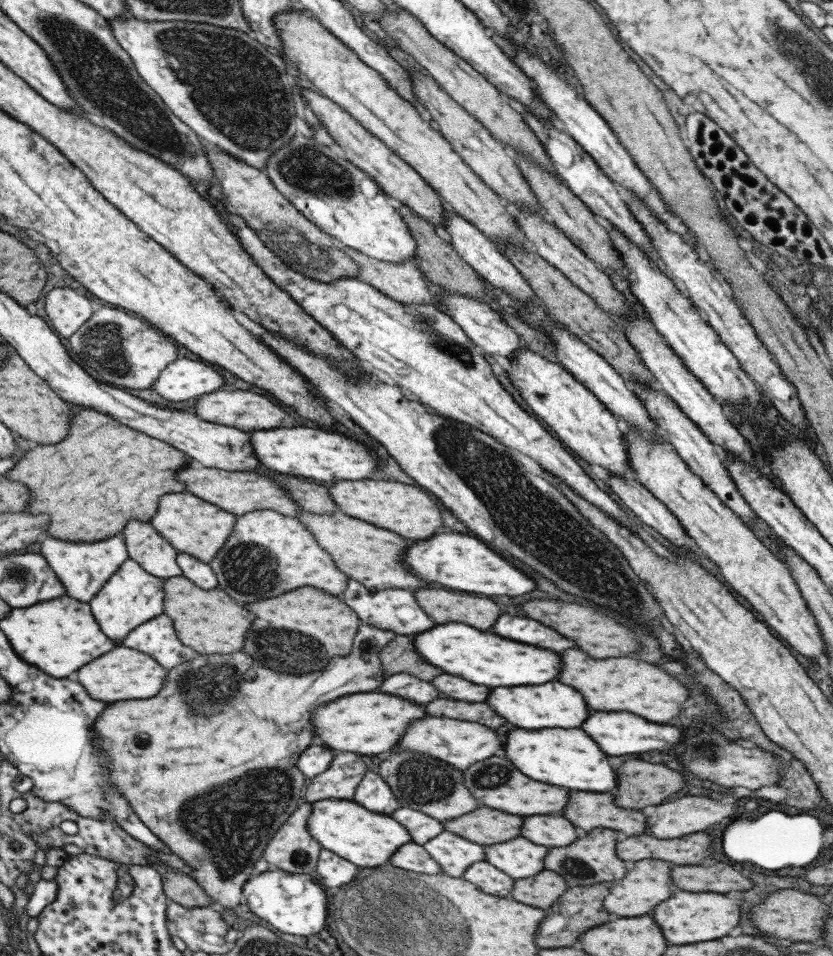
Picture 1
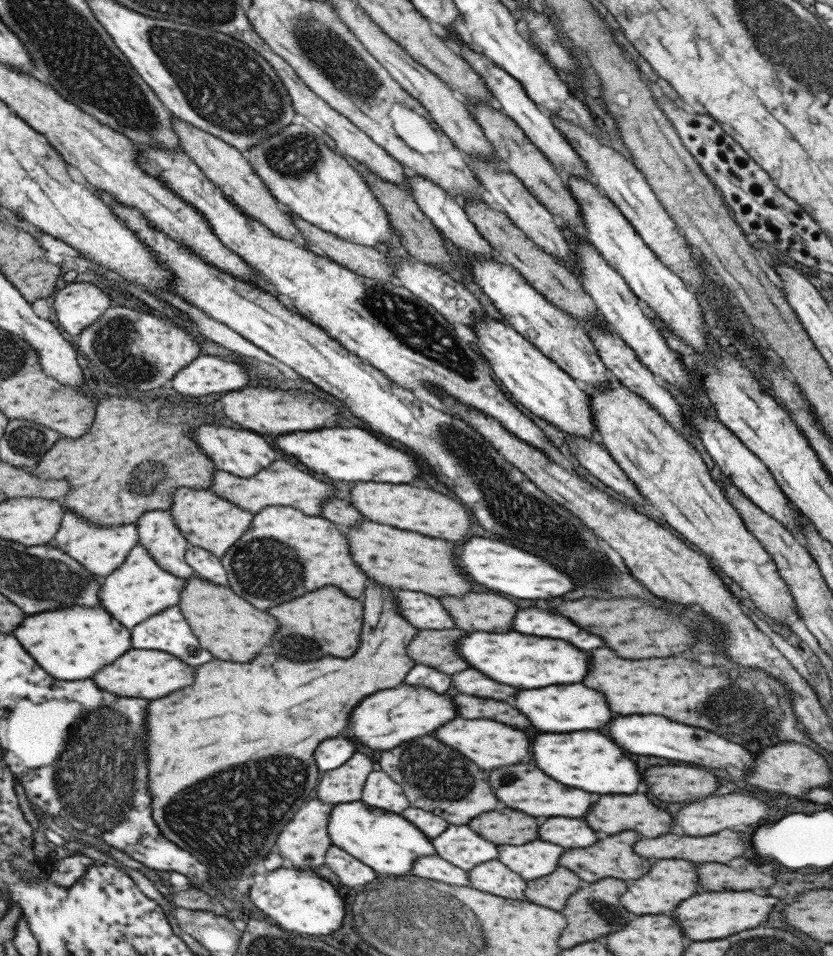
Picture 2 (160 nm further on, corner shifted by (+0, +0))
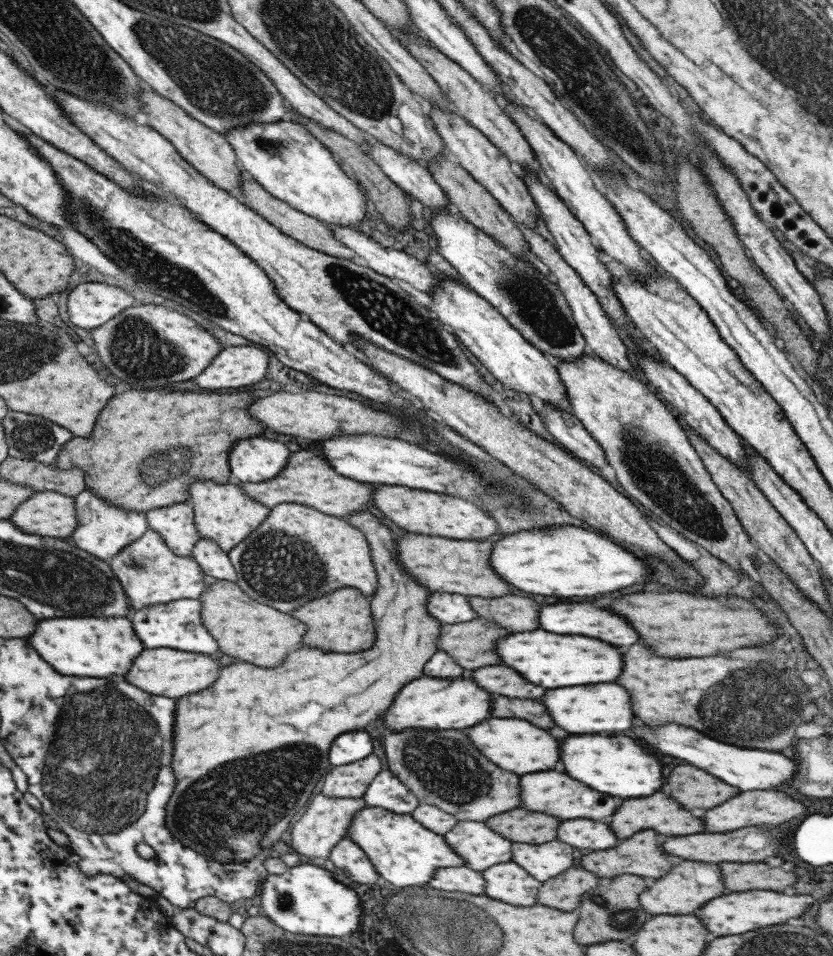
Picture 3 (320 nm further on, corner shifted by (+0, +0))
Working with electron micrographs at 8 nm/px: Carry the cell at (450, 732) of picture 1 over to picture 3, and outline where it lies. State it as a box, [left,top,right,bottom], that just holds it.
[463,718,559,775]

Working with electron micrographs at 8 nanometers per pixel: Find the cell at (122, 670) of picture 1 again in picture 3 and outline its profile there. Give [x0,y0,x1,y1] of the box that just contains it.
[121,648,221,700]

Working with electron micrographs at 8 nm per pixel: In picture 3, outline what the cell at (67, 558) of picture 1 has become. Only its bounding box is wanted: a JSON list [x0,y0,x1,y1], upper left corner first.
[70,489,148,562]

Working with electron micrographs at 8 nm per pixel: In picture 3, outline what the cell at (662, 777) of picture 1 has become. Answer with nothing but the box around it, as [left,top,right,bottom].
[667,766,739,808]

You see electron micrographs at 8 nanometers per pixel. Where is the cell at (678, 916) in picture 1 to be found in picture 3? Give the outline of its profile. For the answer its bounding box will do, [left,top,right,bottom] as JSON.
[695,890,813,936]

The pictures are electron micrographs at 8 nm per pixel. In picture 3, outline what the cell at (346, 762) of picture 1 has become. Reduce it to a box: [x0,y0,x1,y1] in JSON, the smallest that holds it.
[320,753,381,798]

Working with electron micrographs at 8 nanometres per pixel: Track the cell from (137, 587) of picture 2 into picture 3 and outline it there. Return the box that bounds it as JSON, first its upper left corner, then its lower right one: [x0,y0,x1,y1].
[108,528,208,621]

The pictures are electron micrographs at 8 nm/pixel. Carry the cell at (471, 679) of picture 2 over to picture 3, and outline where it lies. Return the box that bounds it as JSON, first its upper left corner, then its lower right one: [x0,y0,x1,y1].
[471,665,543,698]

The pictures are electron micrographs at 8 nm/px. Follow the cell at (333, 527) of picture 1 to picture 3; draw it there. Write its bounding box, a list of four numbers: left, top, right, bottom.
[395,533,514,597]

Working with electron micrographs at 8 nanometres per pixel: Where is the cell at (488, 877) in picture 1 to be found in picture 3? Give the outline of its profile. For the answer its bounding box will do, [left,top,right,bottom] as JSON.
[481,861,542,906]

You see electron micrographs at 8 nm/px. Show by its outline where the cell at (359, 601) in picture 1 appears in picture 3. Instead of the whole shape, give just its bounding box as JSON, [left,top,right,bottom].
[426,592,478,624]

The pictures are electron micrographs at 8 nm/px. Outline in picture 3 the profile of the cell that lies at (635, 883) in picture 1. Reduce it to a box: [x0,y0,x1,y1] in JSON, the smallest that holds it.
[639,860,725,914]

